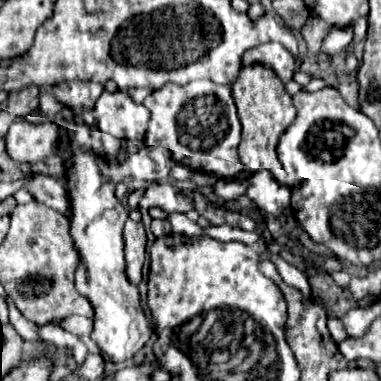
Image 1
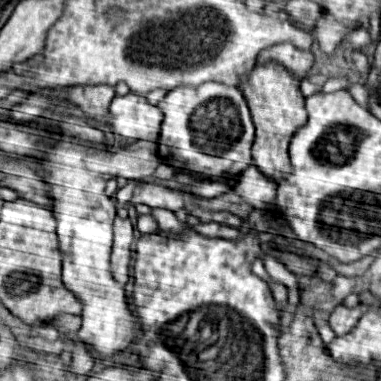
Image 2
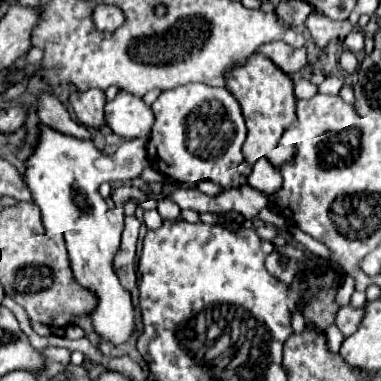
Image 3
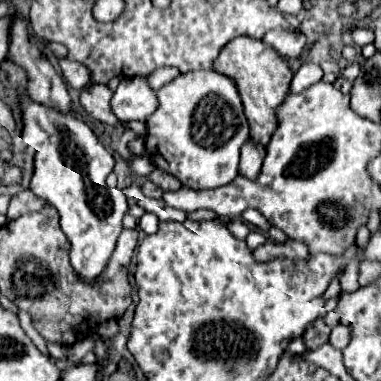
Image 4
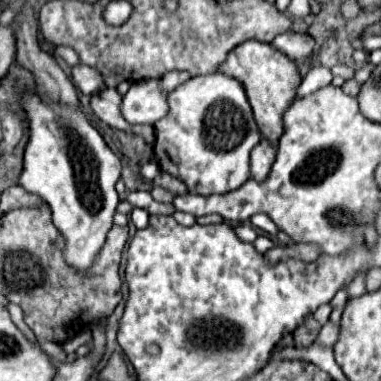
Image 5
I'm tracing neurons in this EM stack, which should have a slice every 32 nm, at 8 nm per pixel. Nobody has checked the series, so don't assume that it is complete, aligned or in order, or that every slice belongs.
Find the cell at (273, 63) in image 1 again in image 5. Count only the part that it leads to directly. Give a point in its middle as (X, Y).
(294, 45)

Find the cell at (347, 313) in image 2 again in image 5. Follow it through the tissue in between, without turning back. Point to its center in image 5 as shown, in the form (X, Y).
(326, 338)

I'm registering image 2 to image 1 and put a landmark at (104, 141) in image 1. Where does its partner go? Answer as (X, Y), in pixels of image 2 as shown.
(91, 139)

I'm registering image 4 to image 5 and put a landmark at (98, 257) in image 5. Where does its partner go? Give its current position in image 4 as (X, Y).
(107, 262)

